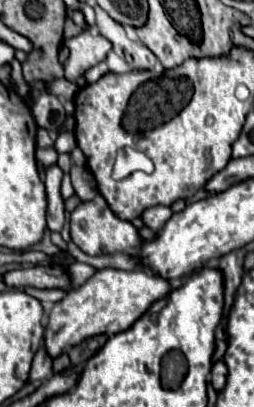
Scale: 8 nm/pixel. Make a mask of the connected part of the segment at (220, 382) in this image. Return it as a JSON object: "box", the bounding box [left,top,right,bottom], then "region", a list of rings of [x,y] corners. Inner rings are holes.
{"box":[211,361,227,391],"region":[[[217,361],[211,369],[211,385],[215,387],[215,391],[221,391],[227,383],[227,365],[223,361]]]}

